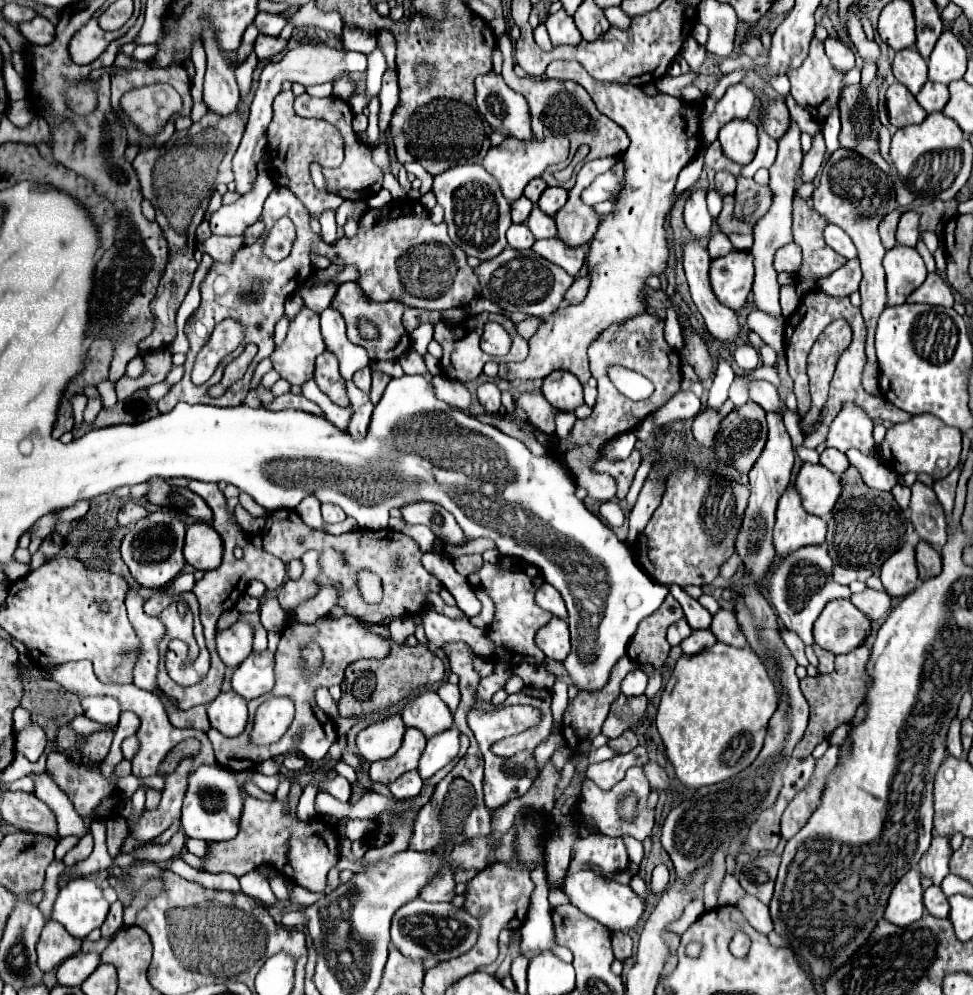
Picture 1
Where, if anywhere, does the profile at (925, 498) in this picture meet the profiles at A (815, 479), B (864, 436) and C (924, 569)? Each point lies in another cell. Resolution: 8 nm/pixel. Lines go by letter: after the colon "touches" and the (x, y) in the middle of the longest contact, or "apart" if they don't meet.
A: apart
B: apart
C: touches (931, 546)

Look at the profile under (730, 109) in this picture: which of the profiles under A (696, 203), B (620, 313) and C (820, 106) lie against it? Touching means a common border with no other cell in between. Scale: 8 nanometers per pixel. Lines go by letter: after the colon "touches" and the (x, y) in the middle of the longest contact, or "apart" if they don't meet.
A: apart
B: touches (702, 134)
C: apart

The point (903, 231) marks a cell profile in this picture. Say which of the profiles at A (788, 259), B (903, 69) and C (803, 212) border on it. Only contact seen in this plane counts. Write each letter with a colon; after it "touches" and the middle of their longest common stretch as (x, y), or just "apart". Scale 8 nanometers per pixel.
A: apart
B: apart
C: apart

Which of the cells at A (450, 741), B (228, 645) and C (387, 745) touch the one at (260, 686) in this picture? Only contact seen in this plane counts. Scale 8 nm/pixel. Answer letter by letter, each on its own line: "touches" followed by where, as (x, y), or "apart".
A: apart
B: touches (244, 659)
C: apart

